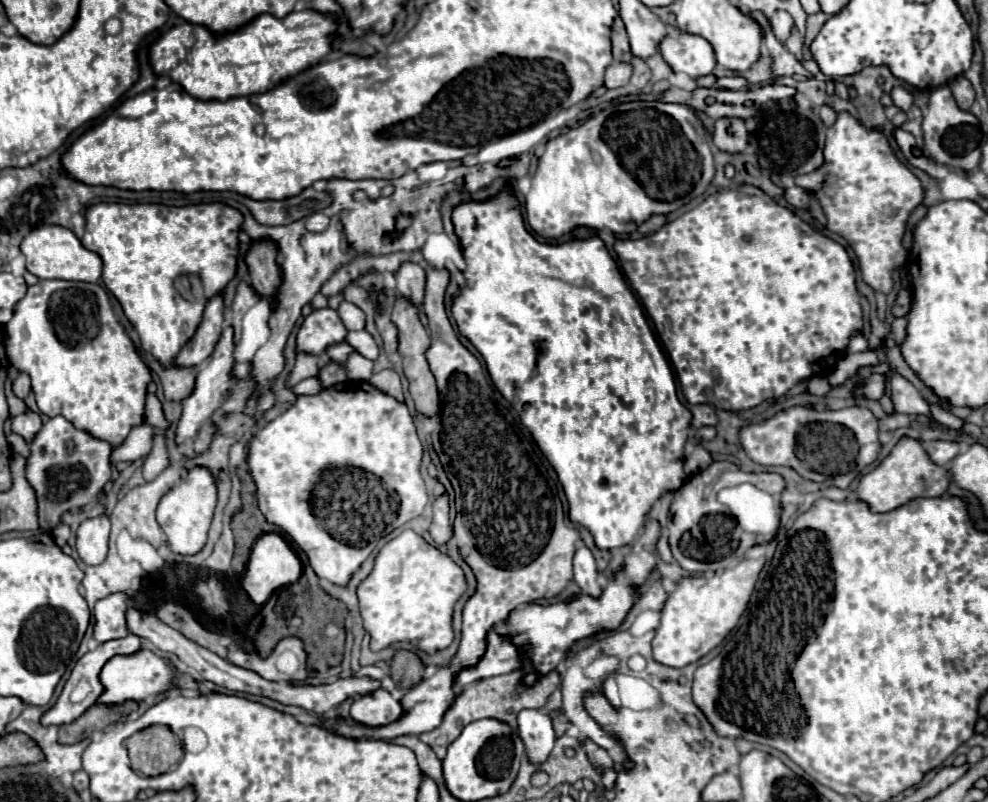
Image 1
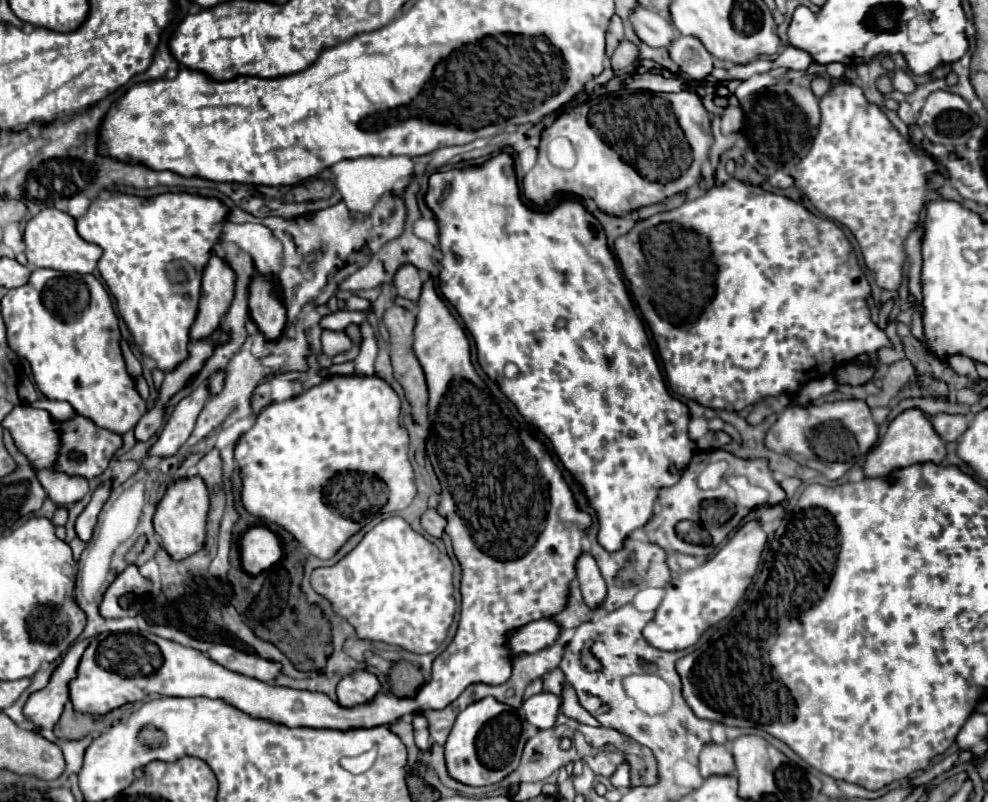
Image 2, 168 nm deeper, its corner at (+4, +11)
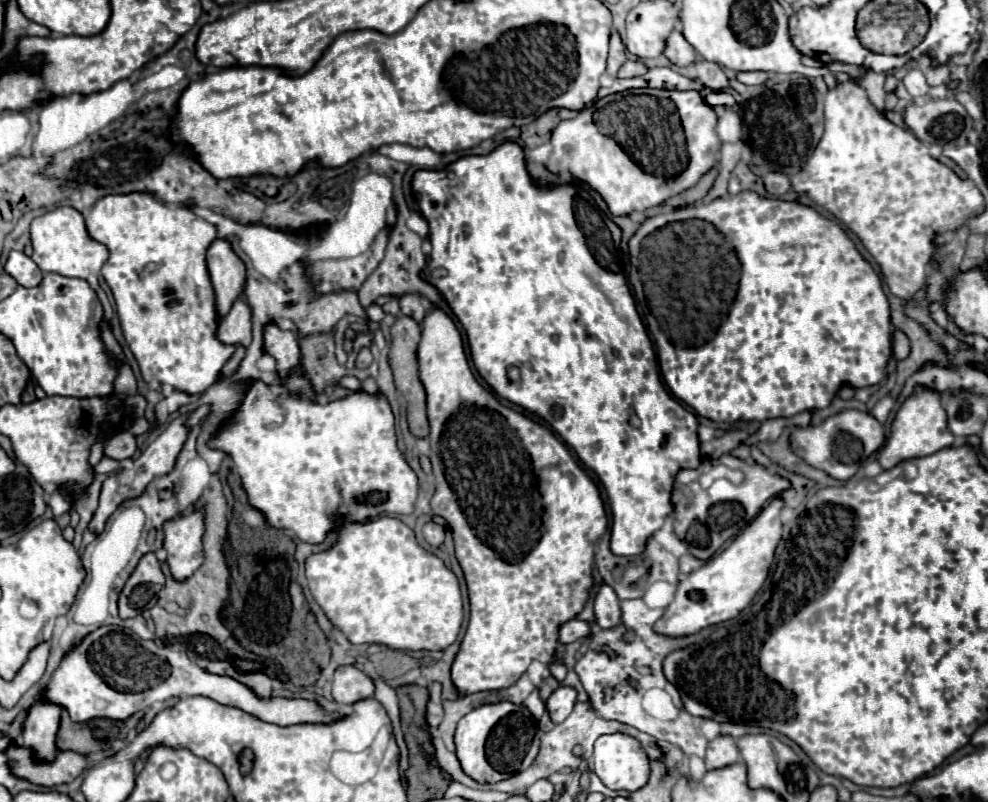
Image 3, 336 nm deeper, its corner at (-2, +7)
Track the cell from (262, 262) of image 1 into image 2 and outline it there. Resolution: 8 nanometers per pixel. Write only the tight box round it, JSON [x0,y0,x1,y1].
[250,276,286,342]

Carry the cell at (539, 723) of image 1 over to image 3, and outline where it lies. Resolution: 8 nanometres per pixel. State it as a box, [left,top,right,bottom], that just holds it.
[546,686,576,724]

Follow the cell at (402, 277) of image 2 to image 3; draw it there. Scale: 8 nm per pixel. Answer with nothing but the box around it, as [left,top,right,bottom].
[400,294,426,322]

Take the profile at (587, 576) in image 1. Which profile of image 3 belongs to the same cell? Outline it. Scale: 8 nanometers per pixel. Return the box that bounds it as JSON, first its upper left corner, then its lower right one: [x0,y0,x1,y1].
[594,584,620,628]

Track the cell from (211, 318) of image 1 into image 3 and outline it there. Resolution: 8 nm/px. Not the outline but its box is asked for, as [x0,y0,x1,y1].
[206,238,246,318]

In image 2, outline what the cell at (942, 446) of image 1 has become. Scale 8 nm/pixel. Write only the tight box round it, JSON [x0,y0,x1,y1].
[932,412,968,442]

